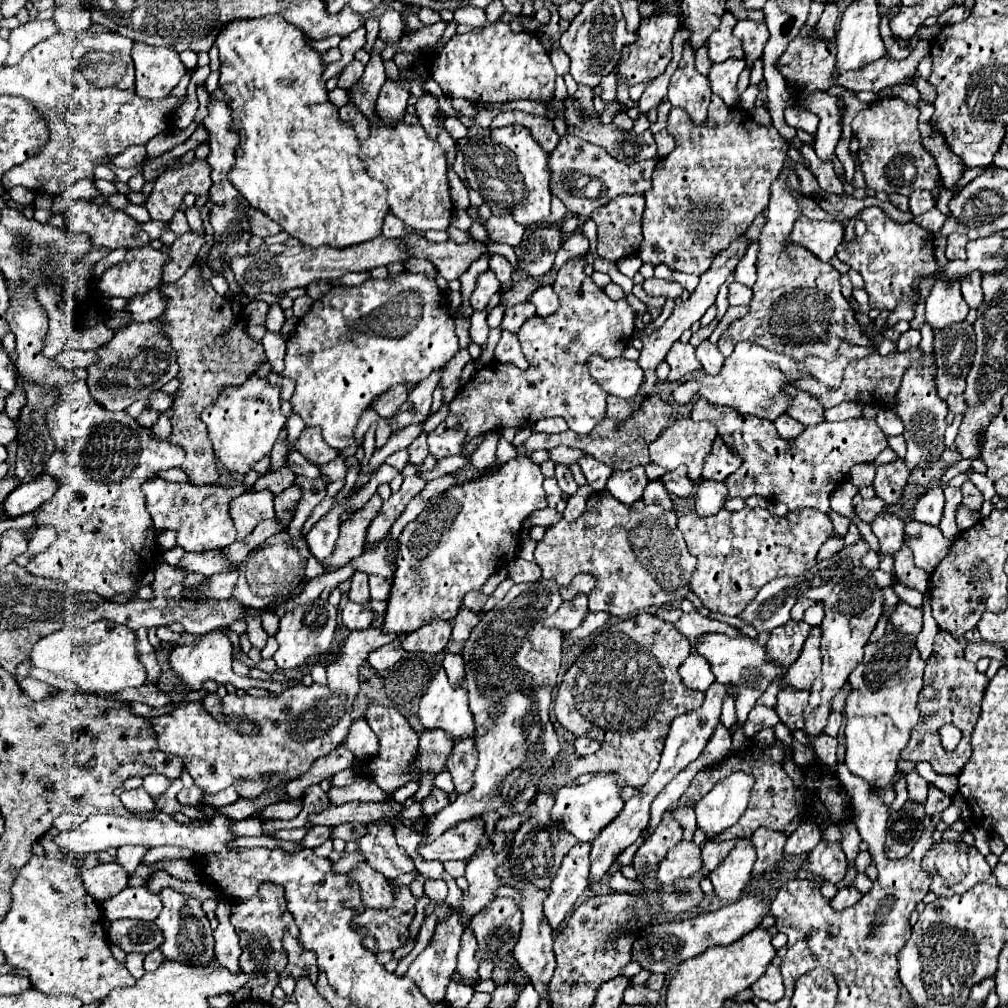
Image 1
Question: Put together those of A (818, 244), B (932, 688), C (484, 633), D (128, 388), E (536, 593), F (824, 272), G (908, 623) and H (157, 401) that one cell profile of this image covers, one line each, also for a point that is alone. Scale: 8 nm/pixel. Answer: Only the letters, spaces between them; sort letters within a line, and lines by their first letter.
A
B
C E
D
F
G
H

